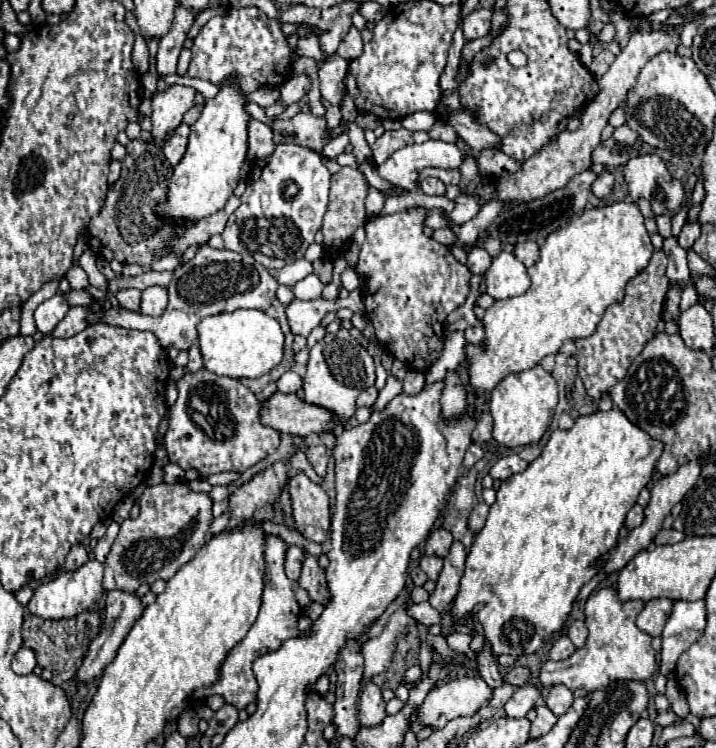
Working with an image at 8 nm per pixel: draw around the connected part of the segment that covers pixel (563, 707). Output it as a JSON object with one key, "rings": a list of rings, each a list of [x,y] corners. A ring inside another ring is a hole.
{"rings":[[[554,686],[548,690],[548,696],[546,696],[546,706],[556,714],[556,716],[562,716],[564,712],[568,712],[568,708],[572,706],[572,692],[566,688],[566,686]]]}

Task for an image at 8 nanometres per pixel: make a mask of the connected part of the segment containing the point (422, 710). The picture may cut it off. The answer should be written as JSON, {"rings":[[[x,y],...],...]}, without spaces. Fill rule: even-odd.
{"rings":[[[464,676],[432,690],[426,696],[424,704],[416,708],[416,714],[424,726],[440,730],[450,720],[458,716],[470,716],[486,706],[490,696],[492,688],[482,678]]]}

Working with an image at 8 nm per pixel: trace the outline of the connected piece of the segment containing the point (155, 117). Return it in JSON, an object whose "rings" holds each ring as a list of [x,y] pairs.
{"rings":[[[174,84],[152,98],[152,142],[162,144],[182,122],[182,116],[194,106],[196,90]]]}

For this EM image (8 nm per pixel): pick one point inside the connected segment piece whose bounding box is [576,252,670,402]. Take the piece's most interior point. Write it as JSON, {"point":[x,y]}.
{"point":[603,358]}

